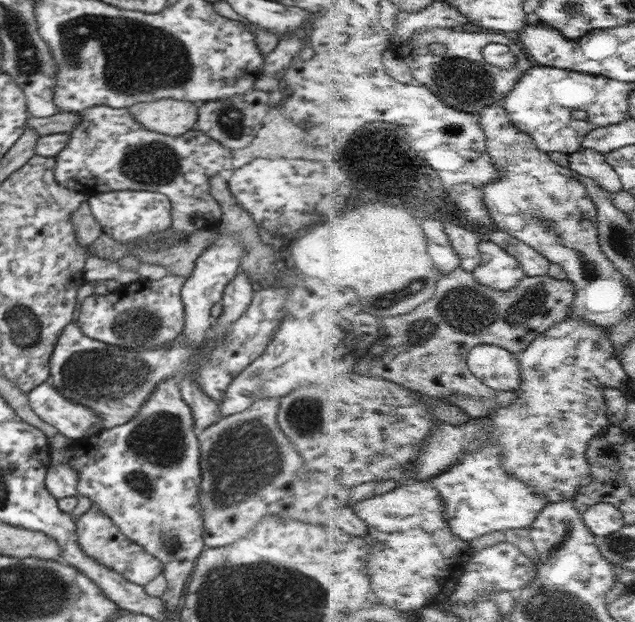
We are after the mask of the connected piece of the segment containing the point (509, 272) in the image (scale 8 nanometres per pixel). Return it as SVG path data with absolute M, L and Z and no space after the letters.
M489 240L483 241L480 248L484 263L474 273L481 283L500 290L512 290L529 277L521 260L503 246Z

